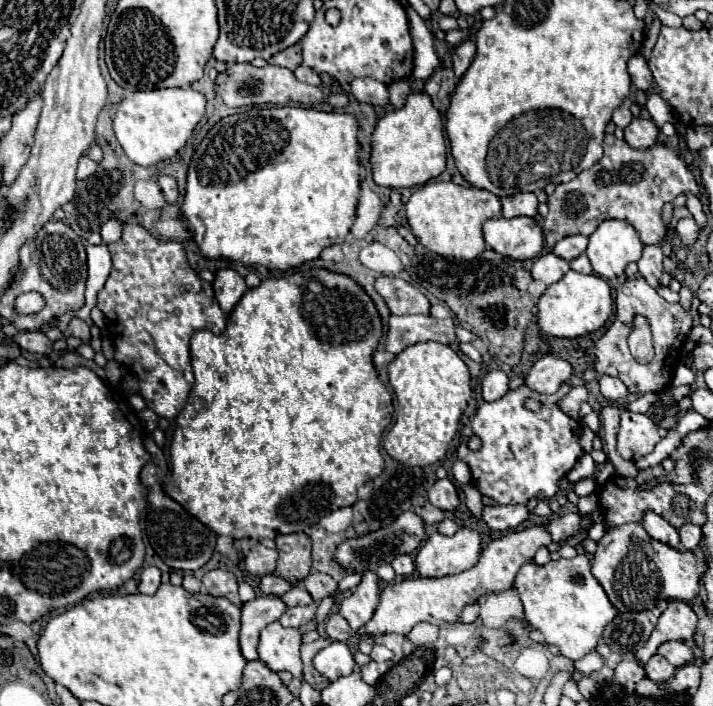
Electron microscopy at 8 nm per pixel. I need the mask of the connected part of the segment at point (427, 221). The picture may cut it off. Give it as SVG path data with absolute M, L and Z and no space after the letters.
M426 182L410 196L406 204L406 218L418 242L444 258L452 256L470 260L482 254L486 250L486 242L482 238L482 224L488 218L500 216L502 206L498 196L490 194L488 190L458 186L454 182Z

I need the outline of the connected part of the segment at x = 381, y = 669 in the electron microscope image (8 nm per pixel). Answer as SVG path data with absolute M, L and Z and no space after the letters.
M370 662L366 666L360 666L360 674L362 674L362 680L366 684L376 684L380 676L384 676L384 672L392 666L392 662L382 662L382 664L376 664L376 662Z

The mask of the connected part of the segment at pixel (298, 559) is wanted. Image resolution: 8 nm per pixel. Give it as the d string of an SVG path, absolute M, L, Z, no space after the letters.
M288 534L276 538L278 576L290 584L300 584L312 568L310 540L306 534Z

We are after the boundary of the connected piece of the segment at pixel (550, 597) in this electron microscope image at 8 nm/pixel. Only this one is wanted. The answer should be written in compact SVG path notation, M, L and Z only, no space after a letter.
M578 554L572 560L552 560L546 566L536 566L534 562L524 564L518 570L514 588L520 600L526 602L526 622L544 636L546 646L556 646L560 654L570 660L590 654L606 624L616 616L602 586L590 574L590 560L586 554Z

